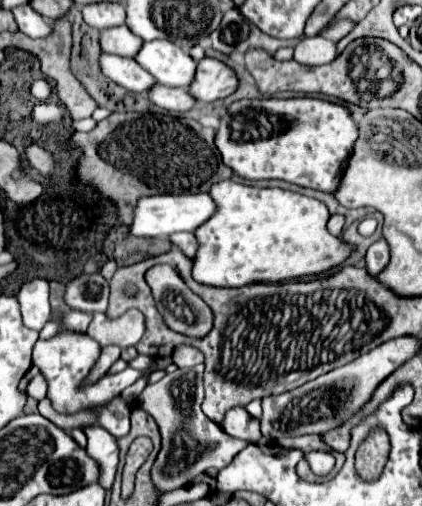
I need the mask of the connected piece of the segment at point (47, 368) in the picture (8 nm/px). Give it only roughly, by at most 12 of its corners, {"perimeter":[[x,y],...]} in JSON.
{"perimeter":[[86,333],[38,341],[32,363],[58,413],[108,405],[140,373],[86,383],[100,345]]}

